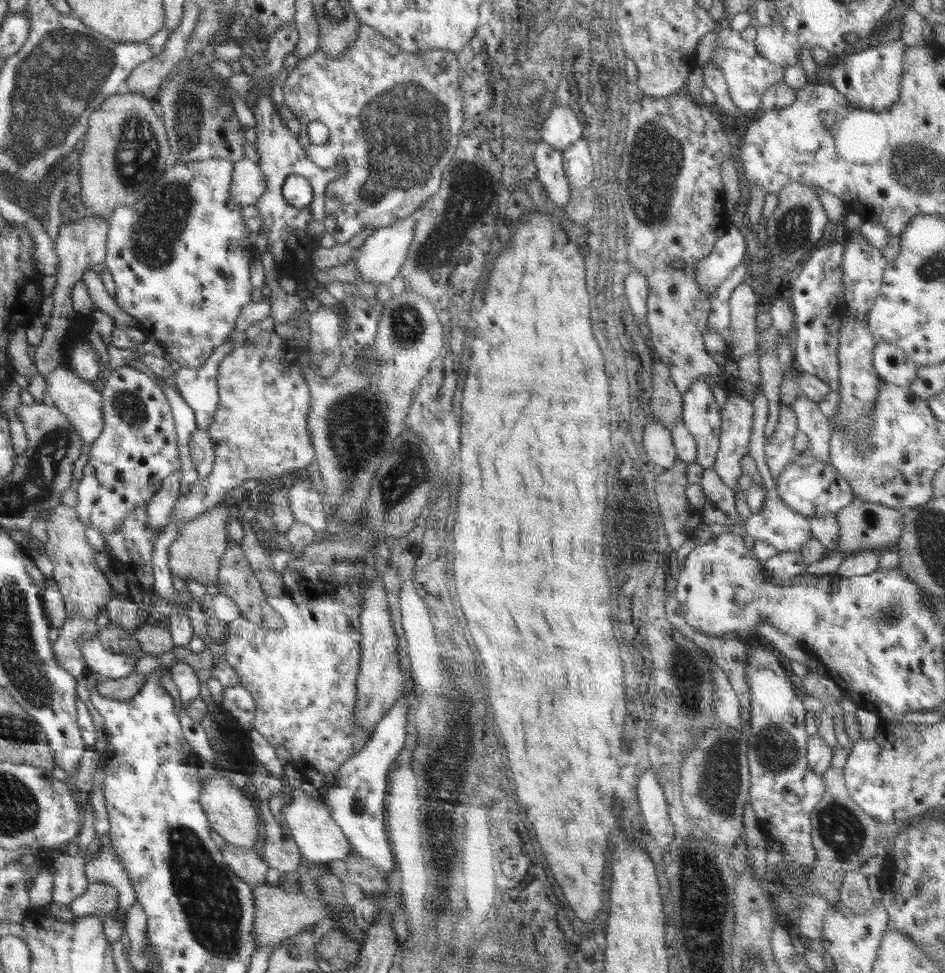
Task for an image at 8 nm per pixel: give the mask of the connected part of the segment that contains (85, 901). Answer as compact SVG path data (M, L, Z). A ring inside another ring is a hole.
M106 883L90 884L88 891L70 904L76 917L90 916L94 912L114 912L118 904L118 891Z

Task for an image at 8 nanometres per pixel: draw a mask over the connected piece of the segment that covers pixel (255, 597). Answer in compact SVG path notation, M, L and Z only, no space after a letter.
M230 540L226 550L222 555L219 565L219 581L216 584L220 593L229 596L238 605L241 616L248 619L262 628L284 628L285 621L280 618L277 612L274 612L272 605L268 603L268 596L262 591L258 579L250 569L250 565L244 556L242 547L238 542Z

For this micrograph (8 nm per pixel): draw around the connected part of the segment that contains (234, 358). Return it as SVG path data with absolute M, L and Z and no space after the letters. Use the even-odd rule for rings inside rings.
M261 331L254 339L248 341L248 344L242 346L242 348L235 348L226 354L224 360L220 362L218 366L218 377L216 377L216 384L218 390L218 404L216 413L212 418L210 427L208 427L210 438L213 444L213 451L215 454L215 459L213 462L212 470L210 474L204 480L197 480L193 482L188 490L188 494L184 496L179 496L179 498L174 502L174 507L169 516L169 524L173 522L179 522L179 524L186 524L190 522L193 518L200 516L203 512L214 508L222 503L224 496L227 496L233 490L238 490L241 488L243 482L250 478L257 479L261 482L277 482L280 476L290 472L292 470L306 469L310 465L310 462L315 459L314 447L312 446L310 440L310 433L308 433L308 414L310 414L310 390L308 389L308 384L305 382L305 378L302 376L300 371L300 361L296 358L296 354L285 348L282 338L272 331Z

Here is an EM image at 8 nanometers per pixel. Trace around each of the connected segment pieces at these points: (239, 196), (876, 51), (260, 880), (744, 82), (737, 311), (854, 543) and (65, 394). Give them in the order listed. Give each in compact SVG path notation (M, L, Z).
M248 158L234 163L229 198L240 206L254 204L266 190L260 167Z
M902 39L858 48L838 60L826 82L847 100L851 109L887 111L901 98L901 76L907 44Z
M226 843L219 849L226 865L232 873L250 886L264 885L269 870L268 865L259 857L253 848L238 848Z
M732 28L719 29L714 54L709 58L716 68L720 68L726 79L730 98L739 112L752 115L761 106L764 91L783 80L783 69L758 55L752 41L744 41L741 34Z
M748 282L740 283L732 292L730 305L730 338L733 342L734 349L732 349L734 361L742 359L742 356L750 354L757 350L757 343L759 338L758 322L756 320L759 313L759 307L756 303L757 298L754 290Z
M856 497L846 507L836 513L839 524L839 550L847 551L886 551L896 549L897 540L902 534L904 513L892 507L877 503L866 503Z
M60 366L52 372L48 372L48 375L44 375L44 380L46 380L47 402L56 405L59 408L58 410L62 411L62 414L74 426L78 436L89 443L100 437L103 430L103 397L100 392L90 382Z

